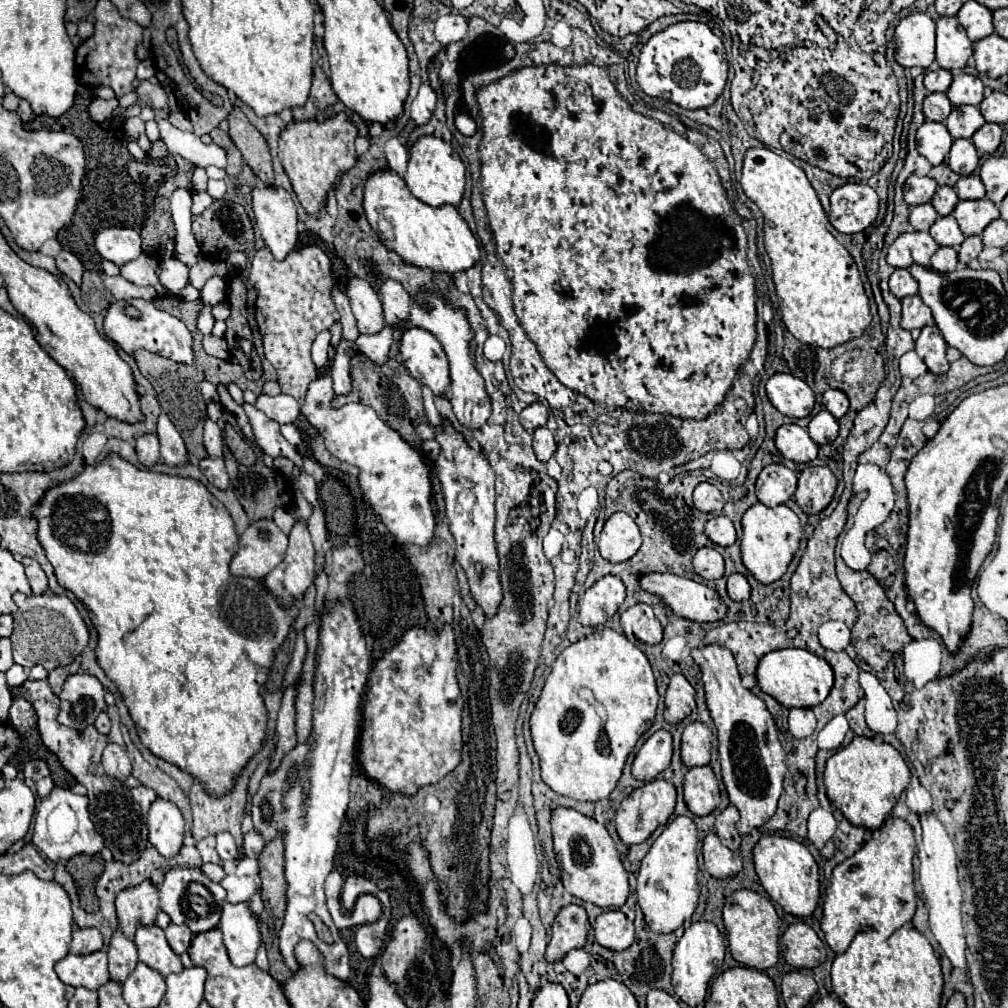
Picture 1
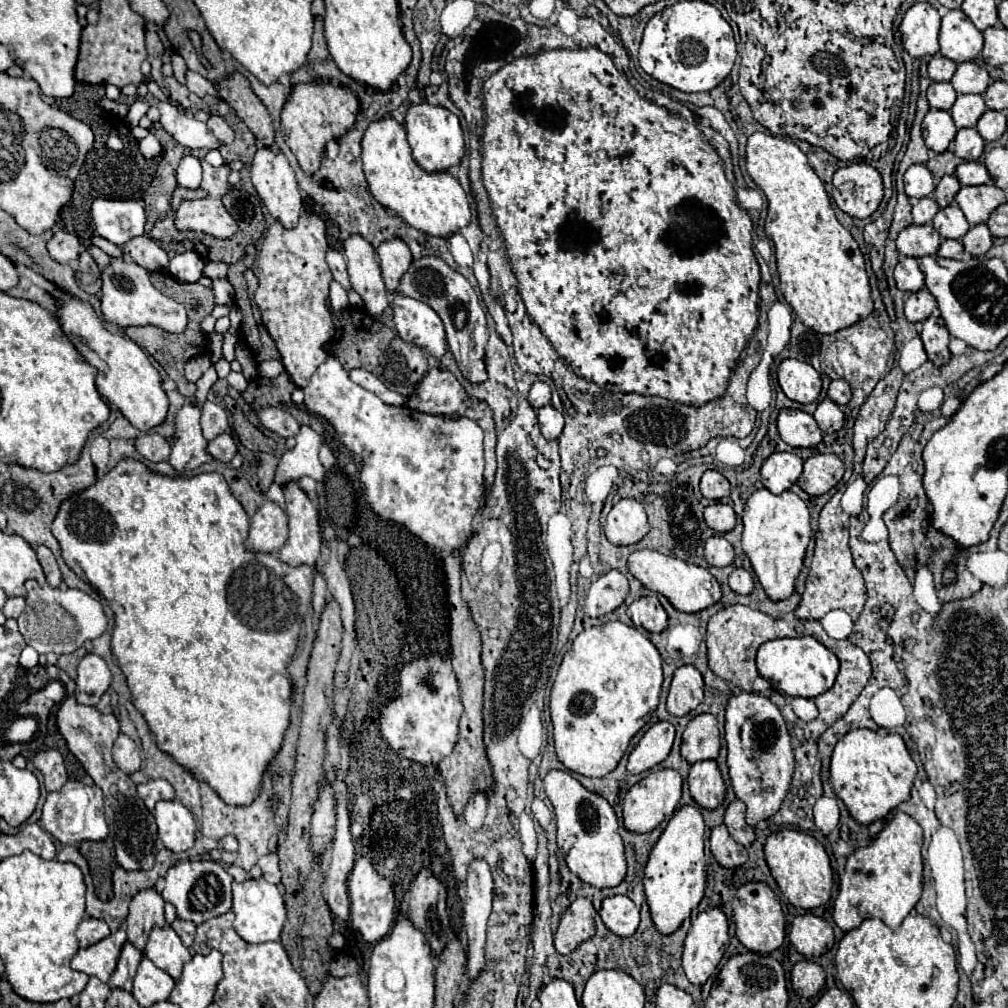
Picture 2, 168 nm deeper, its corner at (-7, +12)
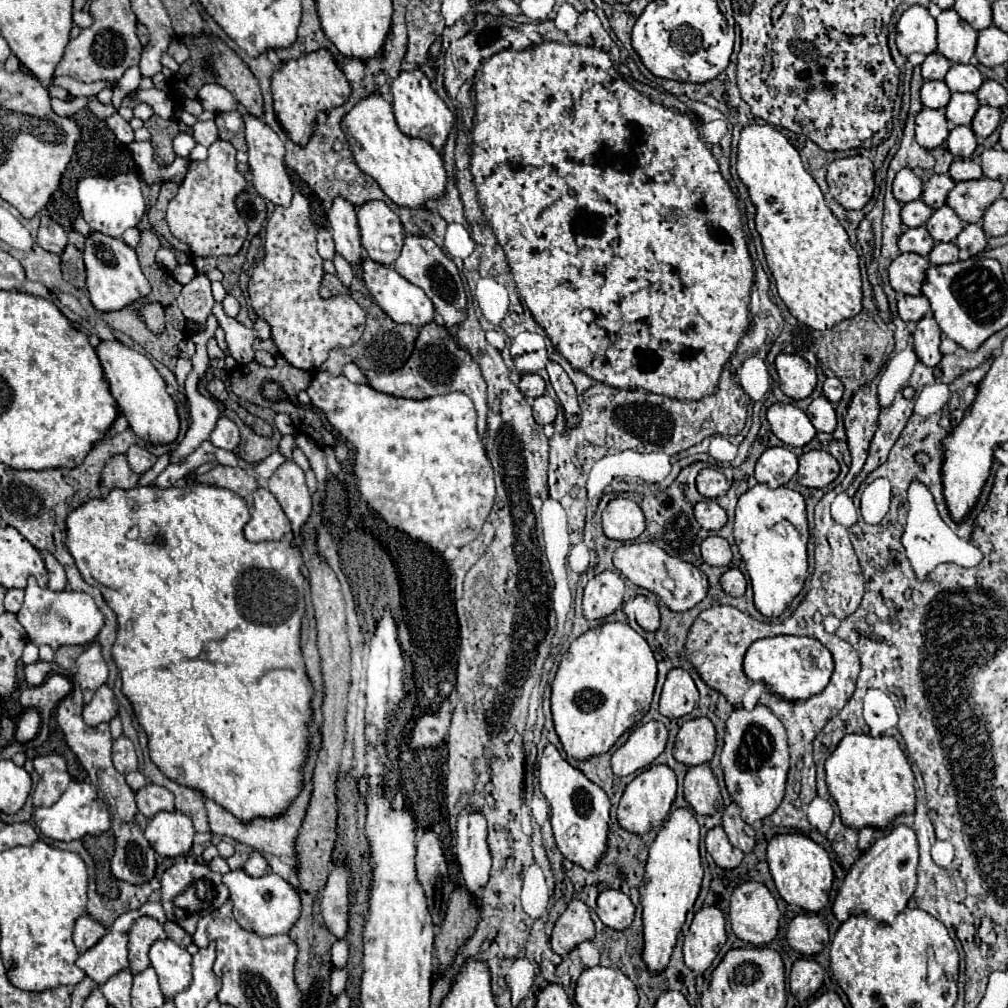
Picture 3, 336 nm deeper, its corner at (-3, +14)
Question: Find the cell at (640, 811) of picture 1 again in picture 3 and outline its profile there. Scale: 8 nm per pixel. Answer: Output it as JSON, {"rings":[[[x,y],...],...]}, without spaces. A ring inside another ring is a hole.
{"rings":[[[650,766],[648,770],[640,772],[624,790],[618,806],[618,824],[634,834],[646,834],[650,828],[660,826],[668,812],[670,806],[676,798],[676,776],[668,766]]]}

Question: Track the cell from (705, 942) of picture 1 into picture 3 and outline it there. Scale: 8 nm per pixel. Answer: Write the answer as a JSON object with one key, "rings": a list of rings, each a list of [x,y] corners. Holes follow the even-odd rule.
{"rings":[[[704,906],[694,914],[690,934],[684,938],[684,962],[686,966],[702,974],[710,968],[720,948],[726,944],[726,918],[720,908]]]}

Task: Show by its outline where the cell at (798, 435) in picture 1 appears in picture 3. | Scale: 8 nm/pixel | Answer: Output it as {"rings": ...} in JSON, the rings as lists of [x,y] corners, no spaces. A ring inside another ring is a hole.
{"rings":[[[772,404],[766,412],[770,430],[786,444],[786,446],[806,446],[814,436],[816,428],[812,426],[806,412],[792,404]]]}

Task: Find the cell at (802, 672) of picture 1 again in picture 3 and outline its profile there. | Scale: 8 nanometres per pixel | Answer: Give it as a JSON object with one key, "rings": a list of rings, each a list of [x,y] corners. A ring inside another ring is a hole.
{"rings":[[[772,636],[756,640],[744,656],[744,674],[752,682],[764,682],[772,694],[784,700],[808,700],[820,694],[832,676],[834,662],[826,646],[816,638],[804,636]]]}

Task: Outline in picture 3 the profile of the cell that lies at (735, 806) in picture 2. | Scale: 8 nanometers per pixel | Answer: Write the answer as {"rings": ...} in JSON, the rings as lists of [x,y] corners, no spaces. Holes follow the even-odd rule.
{"rings":[[[732,802],[724,814],[722,814],[722,826],[724,826],[724,832],[728,834],[728,840],[732,846],[740,848],[742,852],[752,852],[754,846],[756,846],[756,840],[754,840],[754,830],[752,826],[748,826],[742,818],[740,818],[740,808]]]}

